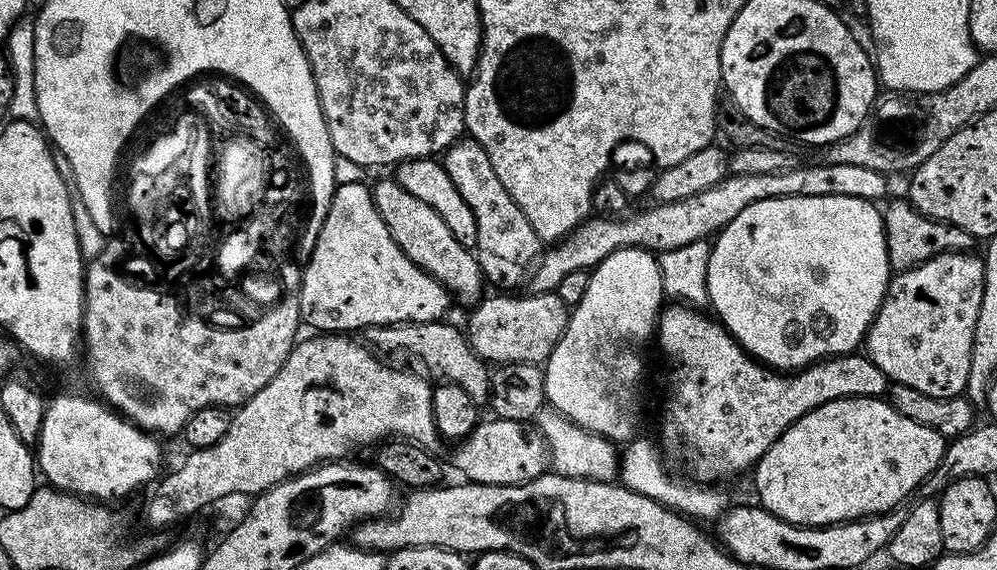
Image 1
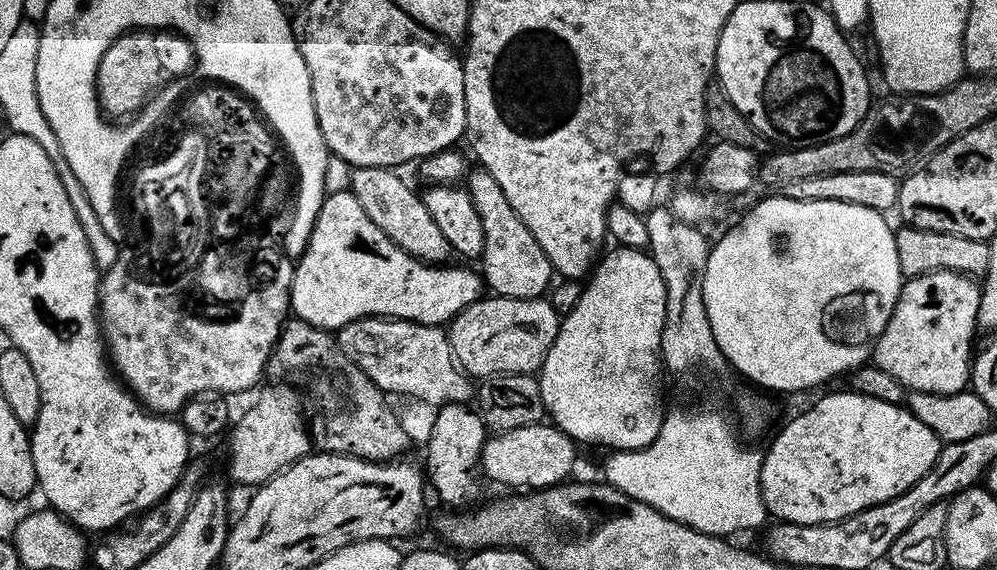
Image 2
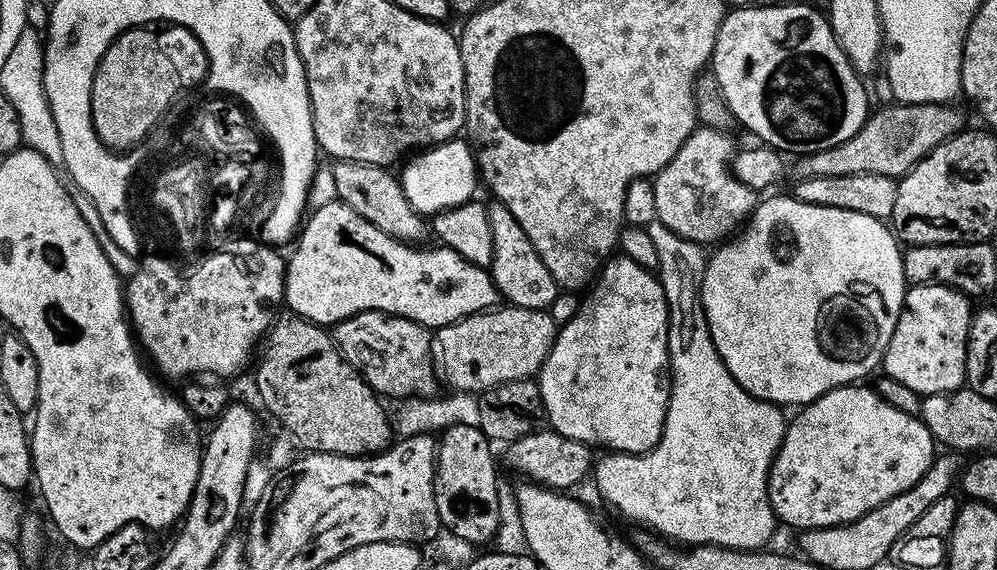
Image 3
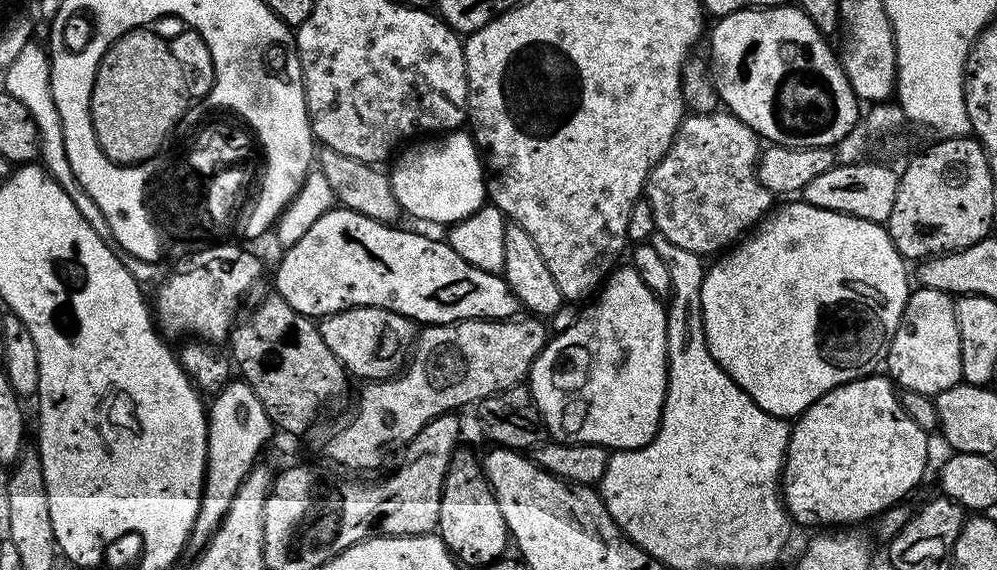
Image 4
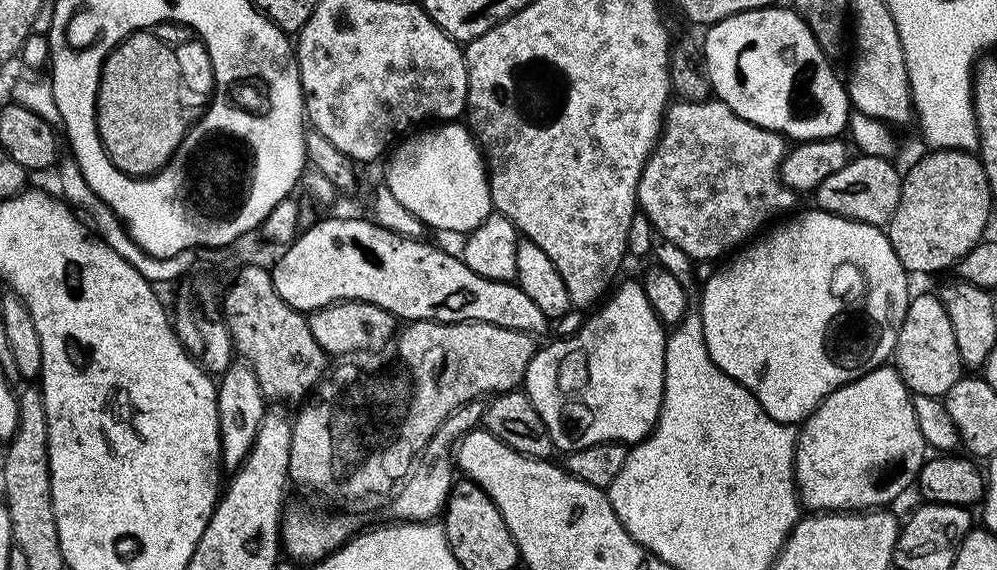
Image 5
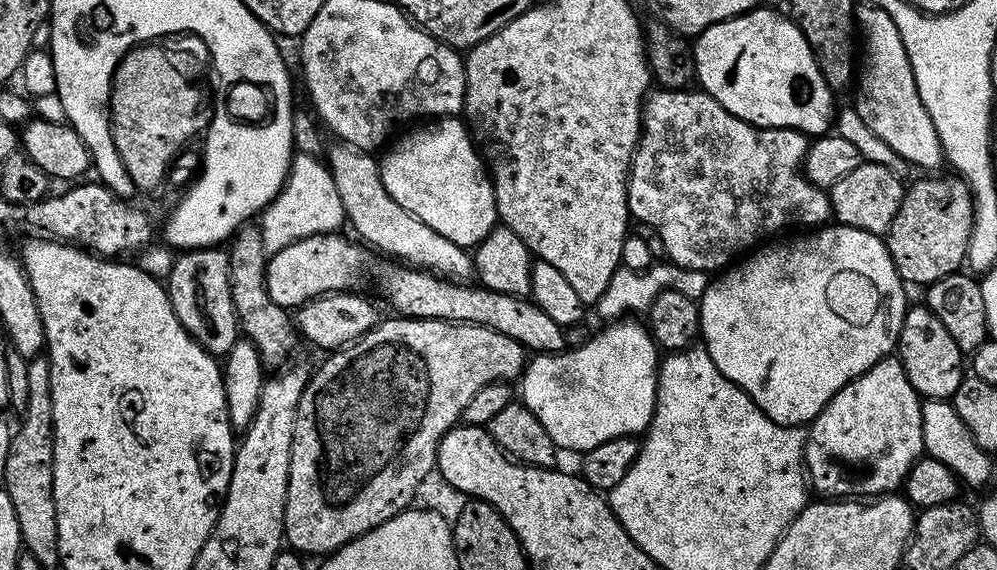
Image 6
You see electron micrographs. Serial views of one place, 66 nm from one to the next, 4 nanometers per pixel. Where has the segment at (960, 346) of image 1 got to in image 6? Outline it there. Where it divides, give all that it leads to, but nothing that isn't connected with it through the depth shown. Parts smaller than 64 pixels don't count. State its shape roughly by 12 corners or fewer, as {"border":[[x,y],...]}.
{"border":[[927,306],[904,313],[898,359],[920,397],[947,400],[966,356]]}

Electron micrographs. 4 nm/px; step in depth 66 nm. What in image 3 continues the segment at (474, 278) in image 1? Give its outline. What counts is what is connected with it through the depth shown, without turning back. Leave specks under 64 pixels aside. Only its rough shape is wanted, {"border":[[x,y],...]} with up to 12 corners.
{"border":[[337,161],[337,199],[396,240],[420,244],[425,217],[387,167]]}

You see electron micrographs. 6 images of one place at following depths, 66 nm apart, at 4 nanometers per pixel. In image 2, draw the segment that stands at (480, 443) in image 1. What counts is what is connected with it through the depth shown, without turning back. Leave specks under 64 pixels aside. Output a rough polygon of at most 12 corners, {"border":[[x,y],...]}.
{"border":[[548,422],[489,435],[479,471],[508,490],[565,483],[577,441]]}

